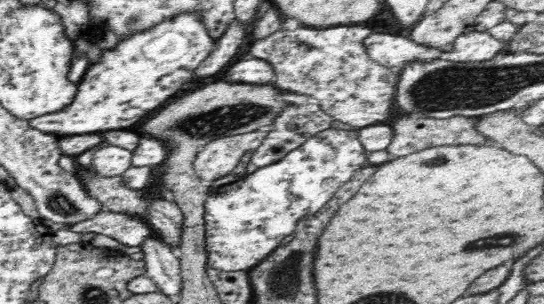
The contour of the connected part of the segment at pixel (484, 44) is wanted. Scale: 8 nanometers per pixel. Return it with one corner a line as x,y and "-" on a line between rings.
468,28
455,39
452,51
441,54
441,58
451,62
483,62
497,56
503,48
505,43
487,31
479,32

